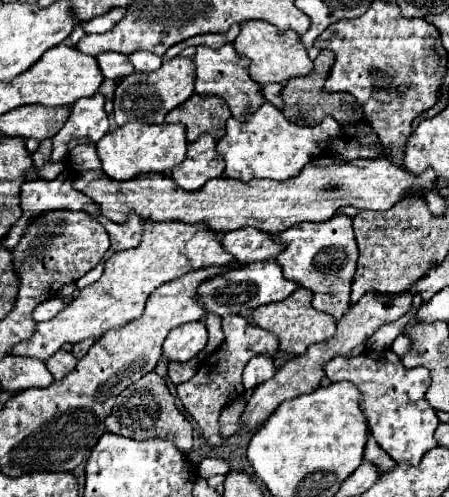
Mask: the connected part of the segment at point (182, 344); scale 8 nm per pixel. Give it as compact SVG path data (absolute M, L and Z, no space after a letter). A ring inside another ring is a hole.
M201 320L173 328L163 342L163 356L169 362L187 362L207 344L207 328Z

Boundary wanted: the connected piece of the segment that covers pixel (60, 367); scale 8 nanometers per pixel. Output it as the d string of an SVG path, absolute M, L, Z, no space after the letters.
M57 350L45 364L47 364L47 368L49 368L49 372L53 374L55 380L63 380L69 372L73 372L73 368L77 364L77 358L71 352Z

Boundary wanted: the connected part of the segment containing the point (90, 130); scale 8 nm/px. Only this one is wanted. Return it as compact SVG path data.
M97 92L91 98L81 98L73 104L69 120L53 136L51 160L55 160L55 162L63 160L69 152L71 140L86 139L97 143L101 136L107 134L109 120L107 120L107 114L103 110L103 102L105 102L105 96Z

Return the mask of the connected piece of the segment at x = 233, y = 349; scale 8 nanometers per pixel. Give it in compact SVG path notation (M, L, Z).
M225 316L223 318L223 332L225 332L225 342L213 352L209 354L209 358L205 358L197 370L197 374L179 384L177 386L177 396L181 398L185 410L195 418L195 422L201 426L203 430L203 436L205 440L209 442L209 446L217 448L217 446L223 446L223 438L219 434L219 414L221 410L231 404L237 396L241 396L243 392L243 386L241 386L241 374L243 374L243 368L245 364L253 358L253 356L269 356L273 358L279 350L279 340L275 334L255 326L253 322L249 322L247 318L243 316Z

